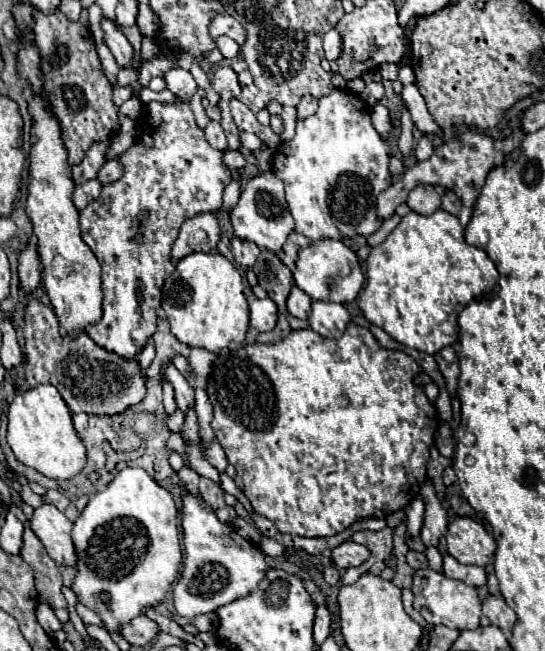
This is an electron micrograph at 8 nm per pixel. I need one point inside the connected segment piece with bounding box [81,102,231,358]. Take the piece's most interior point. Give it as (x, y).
(171, 173)

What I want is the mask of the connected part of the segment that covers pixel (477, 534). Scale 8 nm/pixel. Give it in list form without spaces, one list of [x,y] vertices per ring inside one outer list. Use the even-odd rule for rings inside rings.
[[[455,518],[448,526],[447,552],[461,564],[487,566],[493,560],[497,544],[493,536],[471,518]]]

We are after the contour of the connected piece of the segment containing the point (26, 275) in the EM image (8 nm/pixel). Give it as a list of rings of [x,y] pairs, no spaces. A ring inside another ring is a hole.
[[[27,244],[27,248],[19,256],[19,280],[21,288],[27,294],[33,292],[41,282],[41,262],[35,244]]]

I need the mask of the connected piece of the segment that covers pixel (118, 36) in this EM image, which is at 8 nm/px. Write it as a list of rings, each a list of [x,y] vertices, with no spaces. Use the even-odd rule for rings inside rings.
[[[103,18],[103,20],[101,20],[101,28],[103,28],[103,32],[105,32],[105,44],[109,46],[111,54],[113,54],[115,60],[117,60],[117,64],[119,64],[121,68],[141,70],[141,62],[135,58],[133,46],[131,46],[129,40],[121,34],[121,30],[115,26],[115,22]]]

